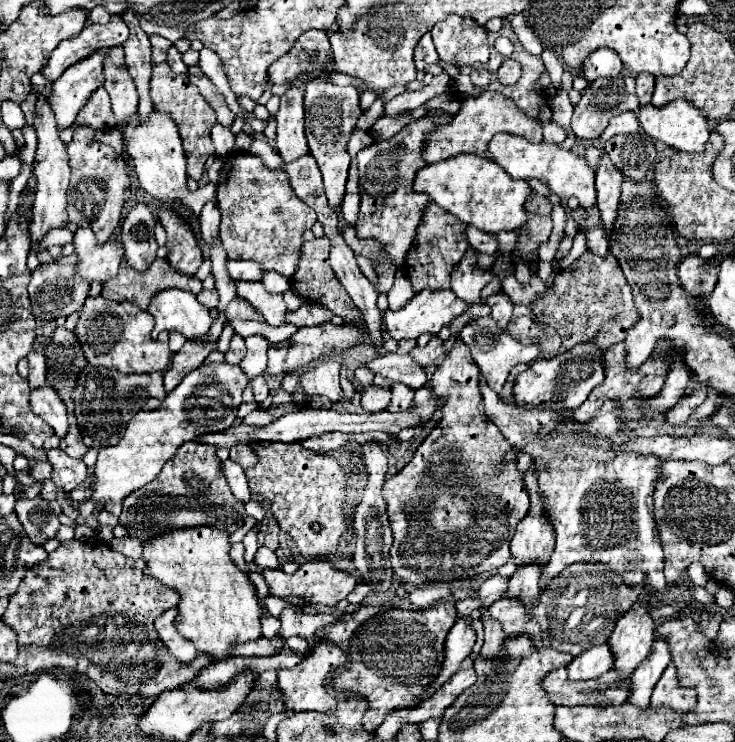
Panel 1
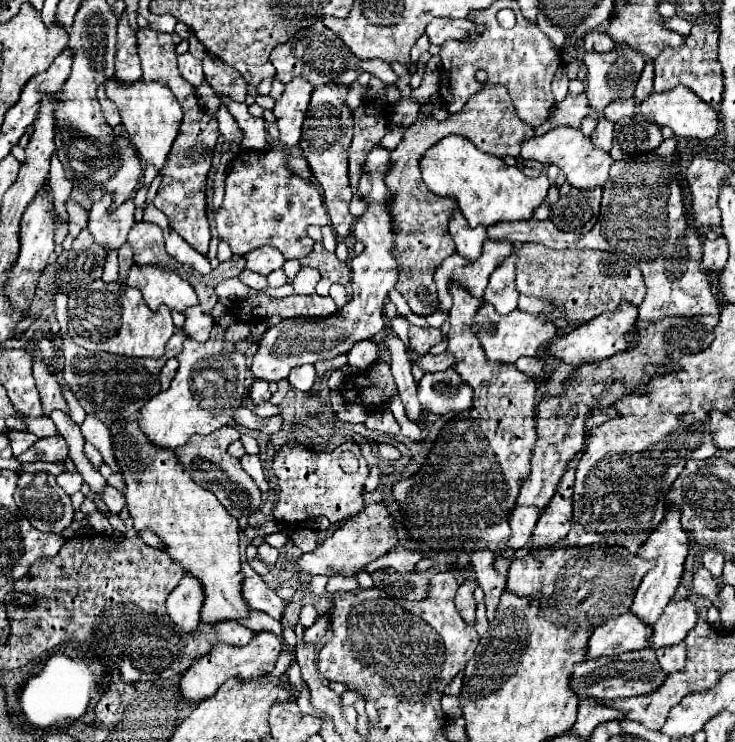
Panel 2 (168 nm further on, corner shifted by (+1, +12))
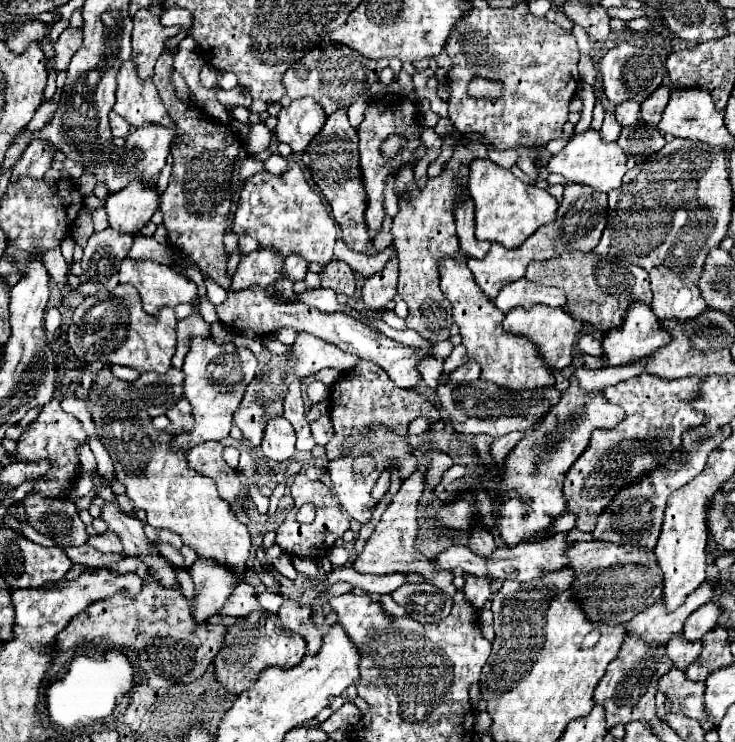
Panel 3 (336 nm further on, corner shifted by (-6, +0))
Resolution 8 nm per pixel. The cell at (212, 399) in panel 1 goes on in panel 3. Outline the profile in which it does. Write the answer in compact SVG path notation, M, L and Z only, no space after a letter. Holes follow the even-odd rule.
M194 340L190 352L184 360L184 396L192 404L194 414L194 430L188 434L176 434L172 440L174 450L188 452L188 448L208 442L208 440L222 440L228 436L232 428L232 414L242 402L246 386L256 376L256 356L248 348L238 348L234 342L216 342L210 340Z

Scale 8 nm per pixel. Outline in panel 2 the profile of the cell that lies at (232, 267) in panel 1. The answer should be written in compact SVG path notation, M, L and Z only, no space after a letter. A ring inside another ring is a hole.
M271 246L257 248L257 250L249 252L245 256L245 260L247 260L249 270L253 270L257 274L263 274L263 276L267 276L273 270L279 270L283 266L283 262L285 262L283 254L279 250L275 250L275 248L271 248Z

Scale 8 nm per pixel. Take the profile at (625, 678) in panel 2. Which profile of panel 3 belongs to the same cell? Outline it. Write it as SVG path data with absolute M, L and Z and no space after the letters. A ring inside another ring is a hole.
M674 668L658 682L658 692L662 692L672 702L672 712L682 712L694 720L702 720L706 716L704 706L704 682L690 682L686 680L684 670Z

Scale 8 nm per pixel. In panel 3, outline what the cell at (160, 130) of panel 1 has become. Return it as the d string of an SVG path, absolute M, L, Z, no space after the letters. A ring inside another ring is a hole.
M132 60L124 62L118 72L114 112L126 118L132 126L142 126L144 122L174 126L174 122L170 122L170 116L158 96L154 82L140 80Z

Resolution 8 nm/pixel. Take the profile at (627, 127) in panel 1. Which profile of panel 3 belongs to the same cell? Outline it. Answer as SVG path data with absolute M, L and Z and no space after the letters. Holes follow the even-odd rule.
M628 100L626 104L618 104L614 112L616 112L616 120L620 122L620 126L630 126L630 124L638 122L640 104L634 100Z

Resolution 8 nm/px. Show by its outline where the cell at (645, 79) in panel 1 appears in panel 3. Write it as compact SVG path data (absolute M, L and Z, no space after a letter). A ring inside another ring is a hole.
M660 86L656 92L652 92L644 102L642 102L642 120L656 126L660 122L660 116L668 104L668 96L670 96L670 90L668 86Z

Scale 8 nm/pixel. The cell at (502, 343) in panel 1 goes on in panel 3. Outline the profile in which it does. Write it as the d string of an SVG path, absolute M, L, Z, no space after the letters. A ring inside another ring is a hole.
M534 304L530 310L520 308L520 306L510 310L504 318L504 328L510 330L510 332L528 336L540 348L540 352L544 354L548 366L554 368L554 370L562 370L562 368L572 364L580 332L586 328L586 324L582 320L572 318L562 308L550 308L550 306L544 306L544 304Z

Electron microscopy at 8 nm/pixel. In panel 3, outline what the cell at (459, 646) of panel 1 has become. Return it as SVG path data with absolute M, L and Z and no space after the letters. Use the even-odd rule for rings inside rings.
M468 576L466 586L464 586L464 594L466 594L466 600L474 608L482 608L484 602L490 600L490 596L492 596L492 582L488 578Z

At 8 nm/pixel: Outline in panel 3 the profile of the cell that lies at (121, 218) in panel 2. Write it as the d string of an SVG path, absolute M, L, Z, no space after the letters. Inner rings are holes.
M132 180L126 188L112 194L106 204L108 220L114 230L138 232L158 210L160 194L156 186Z

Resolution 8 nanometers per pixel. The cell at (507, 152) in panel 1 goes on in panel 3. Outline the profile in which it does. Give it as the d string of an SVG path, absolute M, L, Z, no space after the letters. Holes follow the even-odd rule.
M586 130L582 134L576 134L560 154L556 154L550 162L548 162L548 172L556 172L562 174L568 182L580 182L580 184L588 184L592 188L598 188L602 192L608 192L612 188L618 188L622 184L622 178L626 174L626 154L622 152L622 148L616 142L606 144L600 136L600 132L596 130Z

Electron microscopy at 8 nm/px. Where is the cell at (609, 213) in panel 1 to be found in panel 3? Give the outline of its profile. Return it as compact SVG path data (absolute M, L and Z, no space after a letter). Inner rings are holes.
M606 110L604 124L602 124L602 130L600 130L600 134L602 134L602 140L606 140L606 142L614 142L614 140L618 138L620 130L622 130L622 126L616 122L616 118L614 118L614 112L612 112L612 110Z

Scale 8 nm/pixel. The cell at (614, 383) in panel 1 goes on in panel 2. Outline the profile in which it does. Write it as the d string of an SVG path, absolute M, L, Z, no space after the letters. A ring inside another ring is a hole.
M703 316L703 318L667 318L655 324L638 322L637 329L645 326L645 338L639 340L635 348L615 354L611 358L593 364L584 364L578 369L575 378L571 378L569 384L565 384L563 396L547 396L541 398L535 410L535 424L537 424L537 442L533 446L533 458L531 458L531 474L525 478L523 488L519 492L517 504L519 506L535 506L539 510L547 508L551 502L551 496L555 496L555 488L559 486L559 480L563 478L563 472L567 472L567 464L581 452L583 448L583 432L585 422L591 412L591 408L603 408L610 406L623 395L637 386L649 382L648 374L645 374L643 366L647 362L665 364L675 370L675 364L669 360L673 352L701 352L713 342L713 328L717 324L717 318Z

